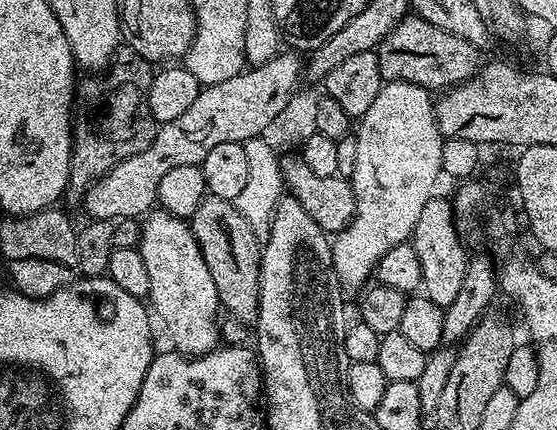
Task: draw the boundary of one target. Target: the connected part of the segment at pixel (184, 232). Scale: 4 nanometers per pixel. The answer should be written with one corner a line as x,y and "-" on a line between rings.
164,211
150,212
141,225
139,248
151,282
151,291
147,301
156,320
158,317
165,324
165,329
173,340
172,348
190,357
201,357
218,348
223,337
223,329
219,321
217,325
217,312
220,314
223,306
217,294
215,279
211,279
211,271
207,269
203,251
193,234
192,224
186,218
176,217

